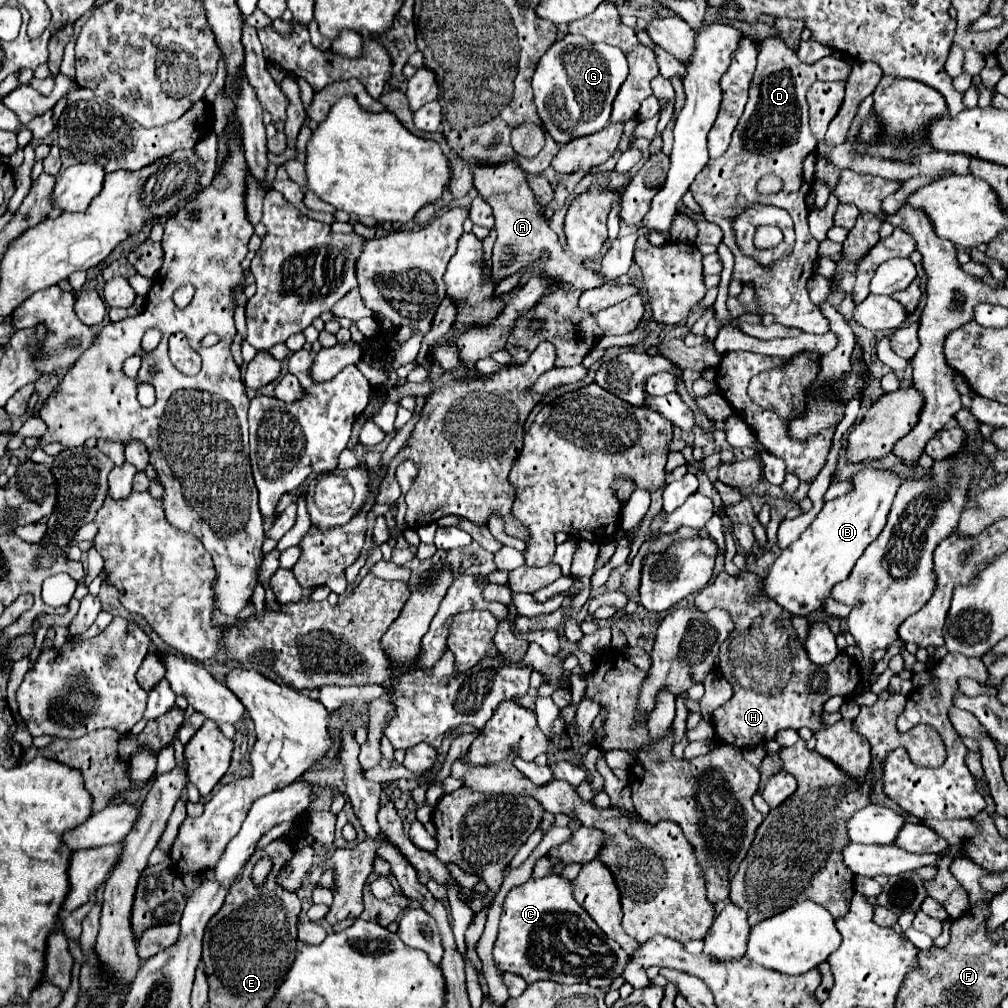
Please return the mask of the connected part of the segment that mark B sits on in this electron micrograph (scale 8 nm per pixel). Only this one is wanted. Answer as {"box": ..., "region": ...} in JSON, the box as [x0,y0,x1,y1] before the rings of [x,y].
{"box":[763,470,899,616],"region":[[[865,470],[853,478],[853,490],[841,498],[825,502],[813,524],[779,554],[763,578],[763,596],[775,600],[791,616],[809,616],[829,598],[835,584],[845,580],[861,552],[877,538],[885,526],[899,478],[887,470]]]}

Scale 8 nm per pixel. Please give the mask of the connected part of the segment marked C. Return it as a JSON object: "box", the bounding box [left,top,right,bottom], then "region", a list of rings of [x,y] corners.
{"box":[493,874,629,988],"region":[[[549,874],[509,890],[493,948],[493,962],[501,972],[519,974],[527,984],[553,980],[559,984],[583,982],[595,988],[609,988],[613,978],[621,976],[627,966],[629,954],[615,942],[607,942],[605,932],[573,900],[569,884],[559,874]]]}

